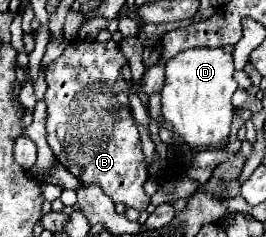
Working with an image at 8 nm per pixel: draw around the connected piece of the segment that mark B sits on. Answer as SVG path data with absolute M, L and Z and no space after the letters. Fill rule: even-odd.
M84 42L80 46L68 46L62 56L48 64L46 70L46 106L48 106L48 118L46 118L46 134L48 144L52 152L56 154L58 162L72 172L82 184L100 186L114 202L124 202L126 206L132 206L136 210L146 210L150 204L150 198L144 194L144 182L148 180L148 170L142 154L142 142L140 132L134 122L132 110L130 110L130 86L134 86L134 80L126 80L122 70L128 66L126 56L122 54L120 46L116 42Z

